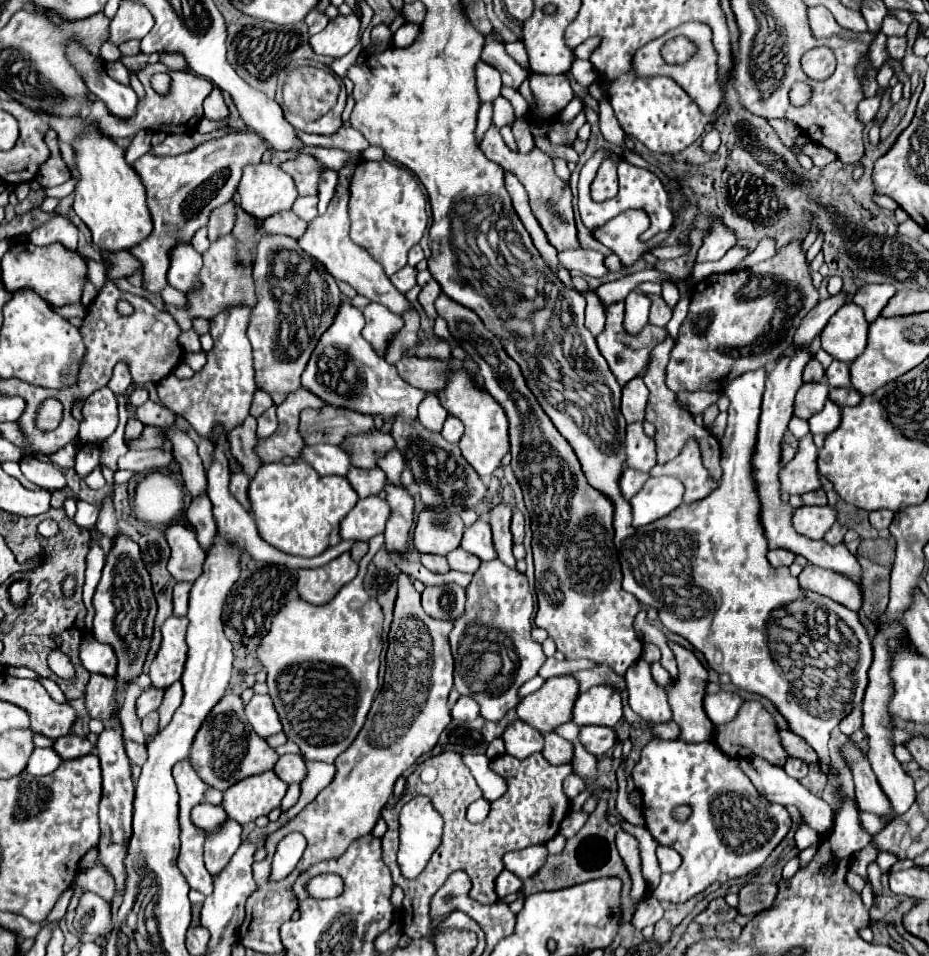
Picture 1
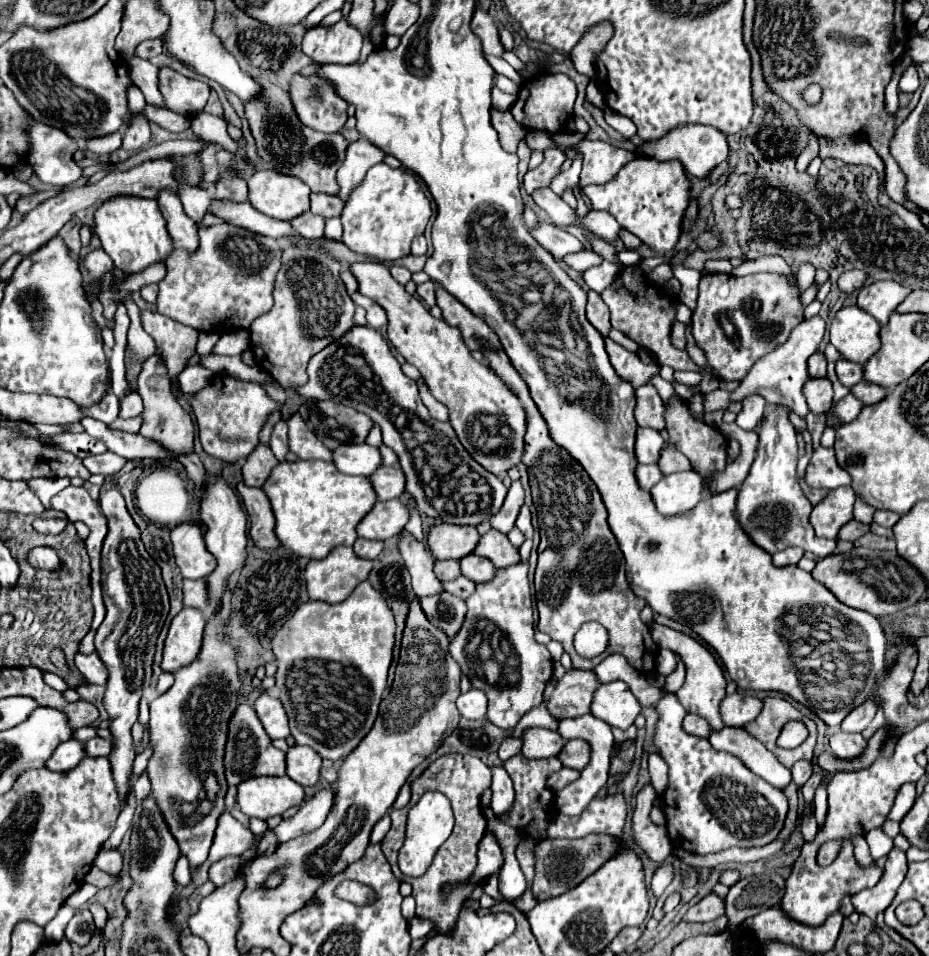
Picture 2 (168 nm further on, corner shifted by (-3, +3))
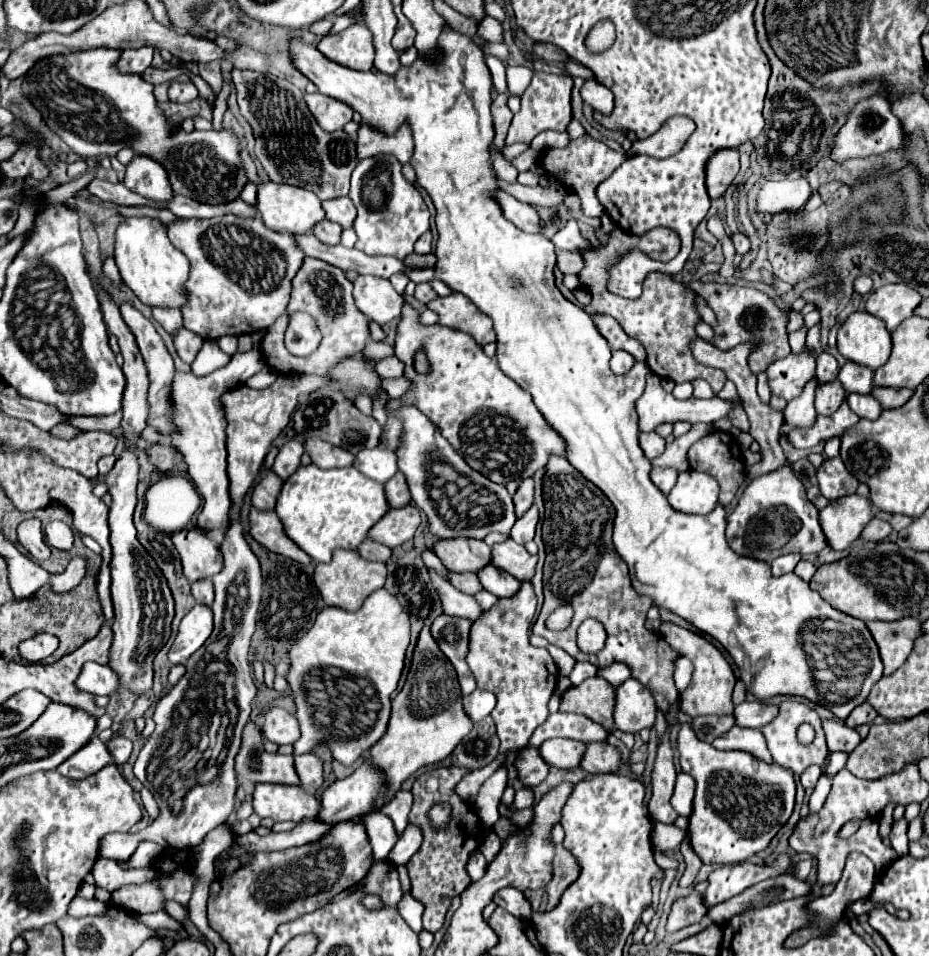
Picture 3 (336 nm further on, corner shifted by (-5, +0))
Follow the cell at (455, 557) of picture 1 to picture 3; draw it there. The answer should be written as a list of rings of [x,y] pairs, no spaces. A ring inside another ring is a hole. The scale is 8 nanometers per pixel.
[[[494,565],[484,567],[476,575],[478,575],[482,587],[486,591],[490,591],[492,595],[496,595],[496,597],[512,597],[520,587],[518,579],[510,579],[510,575],[506,571],[502,571],[502,569],[494,567]]]

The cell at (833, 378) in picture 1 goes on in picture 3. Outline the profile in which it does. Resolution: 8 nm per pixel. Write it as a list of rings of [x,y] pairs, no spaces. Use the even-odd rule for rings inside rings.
[[[846,361],[838,373],[838,381],[844,385],[848,393],[870,393],[870,389],[874,387],[872,375],[874,375],[872,369]]]

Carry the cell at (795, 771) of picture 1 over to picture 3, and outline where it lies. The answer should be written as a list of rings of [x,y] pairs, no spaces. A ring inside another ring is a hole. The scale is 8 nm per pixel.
[[[808,767],[808,769],[800,775],[800,781],[802,781],[804,789],[814,789],[816,783],[818,783],[818,779],[820,779],[820,775],[822,775],[822,769],[820,769],[820,767]]]

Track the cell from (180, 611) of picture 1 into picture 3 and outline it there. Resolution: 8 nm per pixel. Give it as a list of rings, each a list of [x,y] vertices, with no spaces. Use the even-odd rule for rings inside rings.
[[[202,579],[202,581],[196,581],[190,585],[192,587],[192,595],[198,603],[202,605],[212,605],[214,601],[214,587],[212,587],[212,579]]]

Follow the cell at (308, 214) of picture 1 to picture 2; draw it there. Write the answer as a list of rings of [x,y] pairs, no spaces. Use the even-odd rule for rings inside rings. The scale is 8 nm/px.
[[[312,194],[310,196],[310,212],[320,214],[324,218],[332,218],[332,216],[340,216],[344,202],[338,196],[330,196],[330,194]]]

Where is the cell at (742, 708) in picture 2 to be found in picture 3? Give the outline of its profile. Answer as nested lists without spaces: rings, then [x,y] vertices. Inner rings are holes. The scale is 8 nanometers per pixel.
[[[744,701],[740,705],[736,705],[734,709],[734,717],[736,717],[736,725],[738,727],[752,727],[752,729],[760,729],[766,723],[770,723],[778,713],[776,705],[766,705],[760,701]]]

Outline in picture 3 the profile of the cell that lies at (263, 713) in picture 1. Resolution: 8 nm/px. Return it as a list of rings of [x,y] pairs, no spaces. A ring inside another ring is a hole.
[[[272,707],[264,713],[262,731],[264,737],[276,745],[292,745],[300,737],[296,717],[280,707]]]

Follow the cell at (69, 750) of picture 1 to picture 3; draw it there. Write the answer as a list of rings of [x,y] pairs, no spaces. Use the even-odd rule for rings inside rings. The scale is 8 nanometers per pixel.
[[[120,735],[112,737],[106,743],[106,747],[110,747],[110,755],[112,755],[112,759],[114,759],[116,765],[122,765],[130,757],[130,753],[132,753],[132,741],[128,741],[128,739],[120,737]]]

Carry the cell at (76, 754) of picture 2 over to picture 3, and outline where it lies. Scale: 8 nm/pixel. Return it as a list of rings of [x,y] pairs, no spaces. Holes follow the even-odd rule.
[[[94,735],[90,739],[90,743],[86,743],[86,747],[82,747],[82,751],[76,751],[74,755],[70,755],[70,759],[66,759],[66,763],[62,763],[62,767],[56,767],[56,771],[70,779],[86,779],[88,775],[100,771],[110,761],[112,761],[112,757],[106,749],[106,743],[102,743]]]

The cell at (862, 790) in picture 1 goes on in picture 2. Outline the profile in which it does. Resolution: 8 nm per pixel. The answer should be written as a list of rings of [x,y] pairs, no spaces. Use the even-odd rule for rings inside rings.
[[[836,732],[830,736],[830,748],[838,758],[852,758],[852,756],[860,756],[860,752],[864,752],[866,740],[862,738],[862,734],[848,734],[848,732]]]

